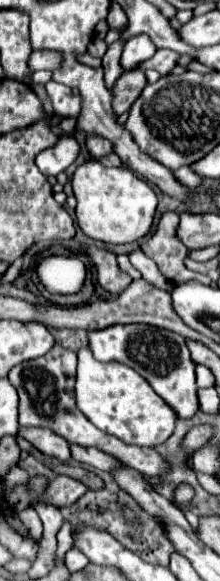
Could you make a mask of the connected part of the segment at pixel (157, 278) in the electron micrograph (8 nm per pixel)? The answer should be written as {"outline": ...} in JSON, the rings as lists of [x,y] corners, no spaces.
{"outline":[[[142,250],[132,252],[132,254],[130,254],[130,262],[142,272],[142,278],[144,278],[146,282],[150,282],[154,288],[160,288],[160,290],[164,290],[164,292],[168,292],[168,294],[174,290],[174,284],[168,282],[168,280],[162,276],[162,272],[160,272],[158,266],[154,264],[154,260],[150,260]]]}

